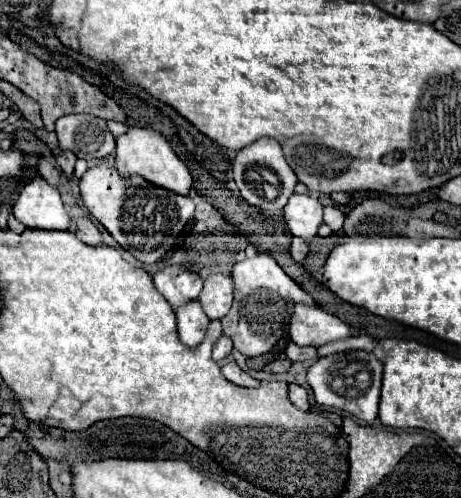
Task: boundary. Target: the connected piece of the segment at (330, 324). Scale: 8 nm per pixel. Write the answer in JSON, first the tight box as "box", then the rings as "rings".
{"box":[289,303,351,347],"rings":[[[297,303],[293,307],[289,335],[297,345],[321,347],[337,339],[347,339],[351,335],[351,329],[339,317],[323,311],[321,307],[307,307],[303,303]]]}

